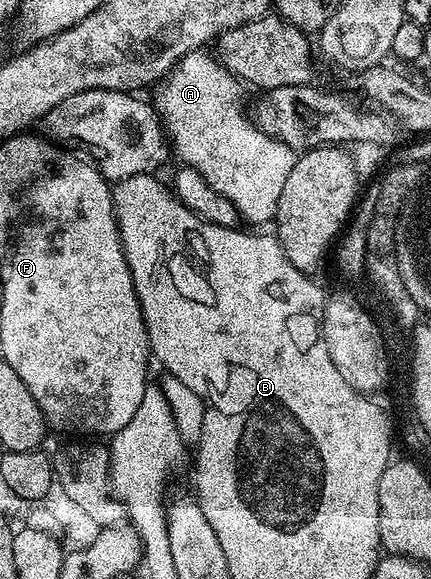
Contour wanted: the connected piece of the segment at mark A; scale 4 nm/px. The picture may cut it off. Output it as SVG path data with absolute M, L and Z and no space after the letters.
M201 49L192 51L186 57L182 57L180 62L168 72L166 78L155 88L156 99L154 98L154 106L160 118L164 120L164 126L167 129L170 138L170 147L181 160L179 161L183 166L193 167L198 173L202 173L202 177L206 177L206 181L214 189L218 189L218 193L222 193L222 197L226 197L226 201L230 201L237 212L239 212L243 222L248 223L269 223L271 224L276 217L276 210L278 209L278 197L281 196L282 189L285 186L286 177L289 176L290 171L294 168L298 158L297 152L293 151L291 147L286 146L281 139L272 139L262 129L256 126L255 122L246 114L246 107L244 111L244 99L240 96L240 87L242 88L241 80L237 79L235 75L231 75L226 68L220 64L219 58L215 54L209 53L207 50Z

